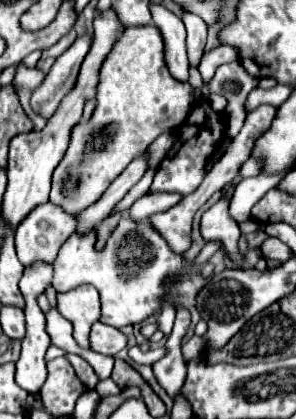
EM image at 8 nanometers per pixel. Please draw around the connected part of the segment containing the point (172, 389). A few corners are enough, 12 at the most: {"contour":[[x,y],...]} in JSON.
{"contour":[[177,309],[169,353],[153,363],[153,375],[171,399],[185,381],[181,339],[191,323]]}

